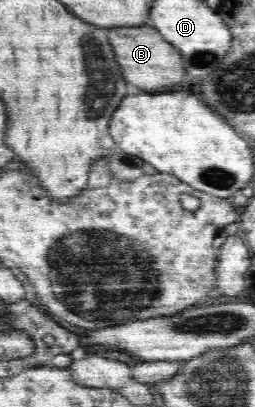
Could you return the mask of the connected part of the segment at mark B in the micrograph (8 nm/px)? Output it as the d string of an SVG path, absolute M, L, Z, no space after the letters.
M147 24L133 27L113 27L107 29L106 38L111 42L111 51L121 68L125 81L142 92L154 92L166 87L183 87L191 90L192 78L183 69L181 55L174 46L162 39L161 33Z

